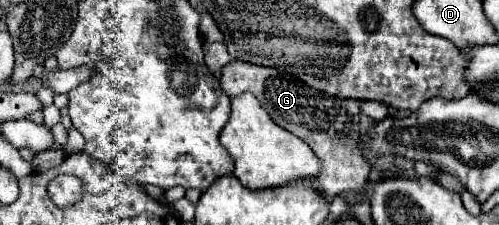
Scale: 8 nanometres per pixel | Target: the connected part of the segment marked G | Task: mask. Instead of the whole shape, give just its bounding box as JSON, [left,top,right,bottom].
[219,59,371,195]

